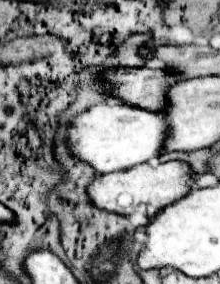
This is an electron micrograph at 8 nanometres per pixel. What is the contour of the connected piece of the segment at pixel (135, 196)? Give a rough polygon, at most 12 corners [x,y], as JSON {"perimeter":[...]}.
{"perimeter":[[186,161],[100,175],[90,201],[148,217],[194,191]]}

